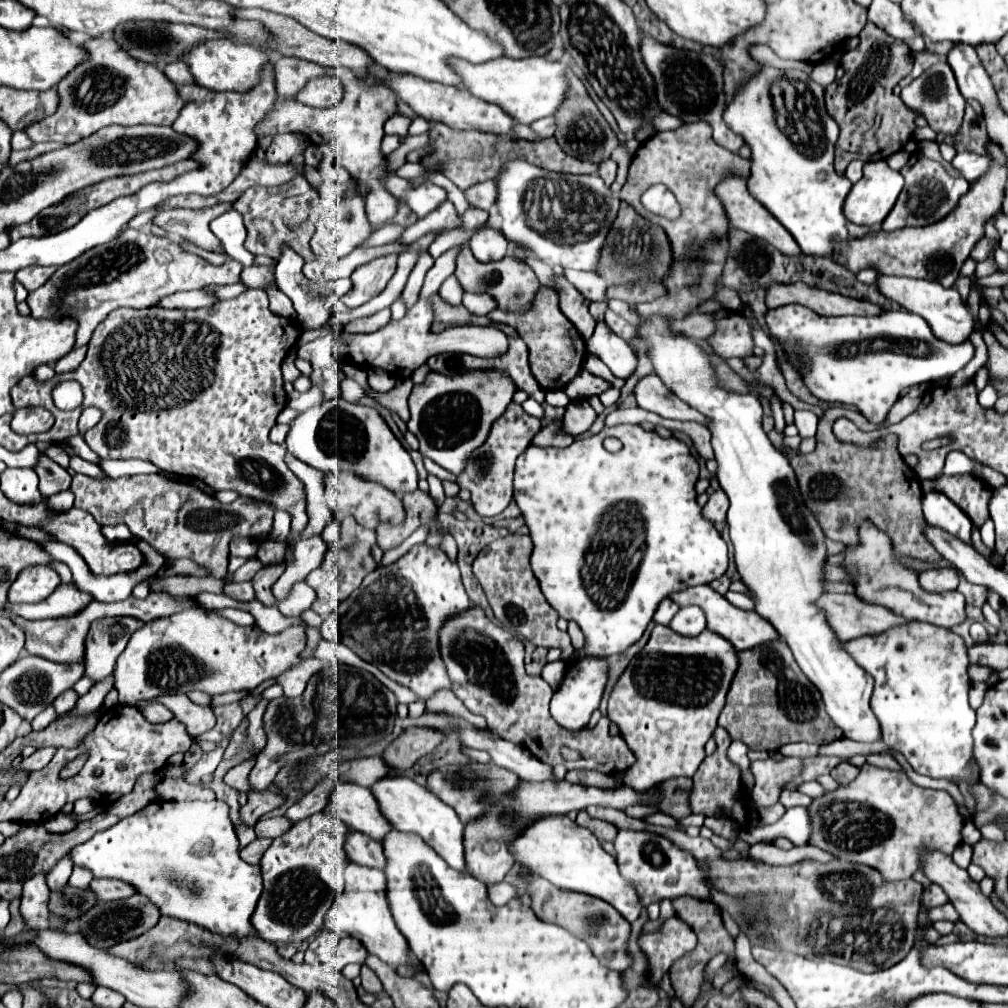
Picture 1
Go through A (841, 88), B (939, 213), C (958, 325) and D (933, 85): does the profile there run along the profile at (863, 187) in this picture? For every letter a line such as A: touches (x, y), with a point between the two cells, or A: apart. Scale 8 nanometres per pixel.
A: touches (875, 160)
B: touches (896, 200)
C: apart
D: apart

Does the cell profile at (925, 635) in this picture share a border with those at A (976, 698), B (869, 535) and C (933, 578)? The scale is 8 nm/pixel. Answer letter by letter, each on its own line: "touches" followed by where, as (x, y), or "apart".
A: touches (968, 698)
B: touches (930, 623)
C: apart

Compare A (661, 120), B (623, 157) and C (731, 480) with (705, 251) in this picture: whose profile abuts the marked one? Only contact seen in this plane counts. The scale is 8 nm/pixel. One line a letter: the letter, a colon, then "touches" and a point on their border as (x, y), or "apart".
A: touches (669, 129)
B: touches (627, 170)
C: touches (653, 311)

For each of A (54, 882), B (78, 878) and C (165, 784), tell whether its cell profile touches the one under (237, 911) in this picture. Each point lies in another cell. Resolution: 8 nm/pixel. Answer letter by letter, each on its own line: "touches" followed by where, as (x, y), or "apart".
A: touches (71, 860)
B: touches (85, 869)
C: touches (186, 800)

